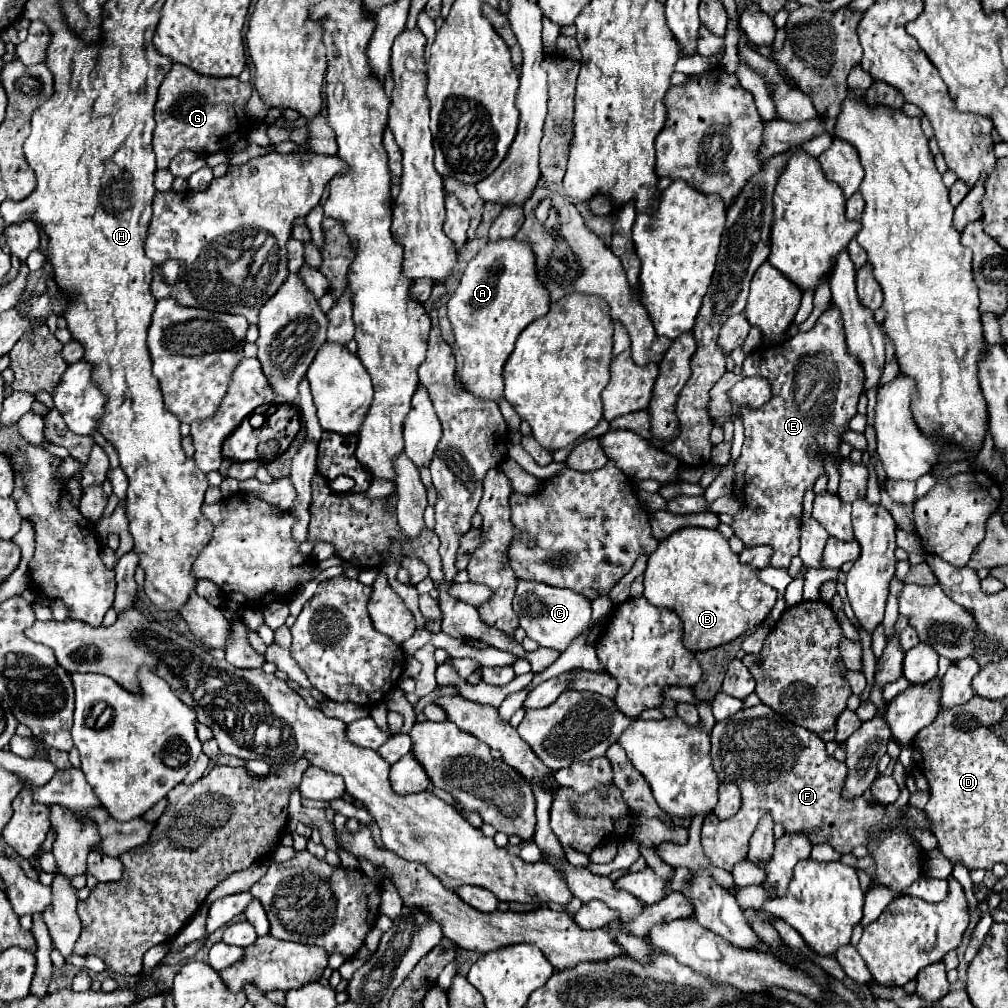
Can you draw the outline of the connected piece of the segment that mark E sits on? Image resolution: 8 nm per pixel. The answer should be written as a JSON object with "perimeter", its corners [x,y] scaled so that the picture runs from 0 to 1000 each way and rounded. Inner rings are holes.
{"perimeter":[[[824,303],[809,320],[805,328],[791,330],[783,338],[777,338],[769,344],[753,344],[749,346],[737,360],[735,374],[741,372],[753,372],[759,374],[765,380],[765,398],[757,402],[755,406],[739,406],[731,404],[723,398],[721,388],[731,380],[725,378],[725,370],[719,370],[703,392],[703,412],[707,422],[717,424],[721,418],[725,418],[725,412],[733,412],[739,424],[739,439],[735,445],[733,455],[727,461],[727,491],[735,499],[735,507],[727,513],[725,525],[729,531],[737,537],[739,543],[751,543],[751,541],[763,541],[767,545],[765,563],[781,564],[785,561],[785,555],[793,549],[793,523],[795,523],[795,499],[801,485],[809,481],[809,477],[818,471],[816,463],[816,449],[822,449],[828,453],[828,461],[832,461],[832,441],[836,428],[842,426],[842,418],[850,412],[850,398],[856,390],[856,366],[850,360],[848,354],[842,352],[840,340],[838,340],[838,328],[834,311]]]}

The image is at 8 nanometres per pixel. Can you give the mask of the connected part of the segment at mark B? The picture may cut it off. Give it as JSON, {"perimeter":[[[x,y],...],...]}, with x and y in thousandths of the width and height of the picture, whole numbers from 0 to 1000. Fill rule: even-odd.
{"perimeter":[[[682,523],[664,531],[660,537],[654,539],[652,547],[644,551],[638,592],[650,602],[660,602],[674,610],[674,614],[678,616],[678,638],[684,646],[691,648],[719,640],[739,626],[753,622],[759,610],[767,604],[771,596],[771,586],[751,574],[749,563],[735,561],[733,553],[723,545],[721,535],[711,525]]]}

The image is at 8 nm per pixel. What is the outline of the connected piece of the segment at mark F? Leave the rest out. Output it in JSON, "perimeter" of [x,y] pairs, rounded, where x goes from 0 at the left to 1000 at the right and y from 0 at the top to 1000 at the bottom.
{"perimeter":[[[753,697],[745,703],[735,703],[731,709],[723,713],[723,725],[707,725],[705,729],[707,739],[707,761],[717,777],[729,777],[735,785],[735,803],[731,809],[719,814],[711,813],[699,813],[697,824],[695,824],[695,838],[697,846],[703,850],[703,854],[709,860],[725,864],[727,858],[741,852],[741,840],[743,832],[757,809],[765,809],[767,816],[777,818],[779,826],[797,826],[801,832],[811,836],[820,836],[832,846],[844,846],[850,838],[860,838],[860,830],[864,826],[870,826],[876,822],[874,814],[878,809],[878,799],[874,797],[860,797],[856,791],[848,795],[838,795],[834,791],[834,783],[840,771],[840,761],[830,755],[828,751],[820,749],[818,737],[803,723],[797,723],[793,719],[787,719],[779,715],[775,709],[771,709],[765,701]]]}

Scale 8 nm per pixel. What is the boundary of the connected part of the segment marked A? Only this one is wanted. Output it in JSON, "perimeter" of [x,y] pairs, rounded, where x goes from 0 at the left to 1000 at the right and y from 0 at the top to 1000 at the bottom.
{"perimeter":[[[495,237],[483,241],[465,261],[455,285],[443,299],[443,314],[451,332],[453,372],[461,388],[481,398],[499,396],[499,362],[509,350],[511,336],[531,316],[545,309],[543,287],[531,271],[531,253],[523,241]]]}

